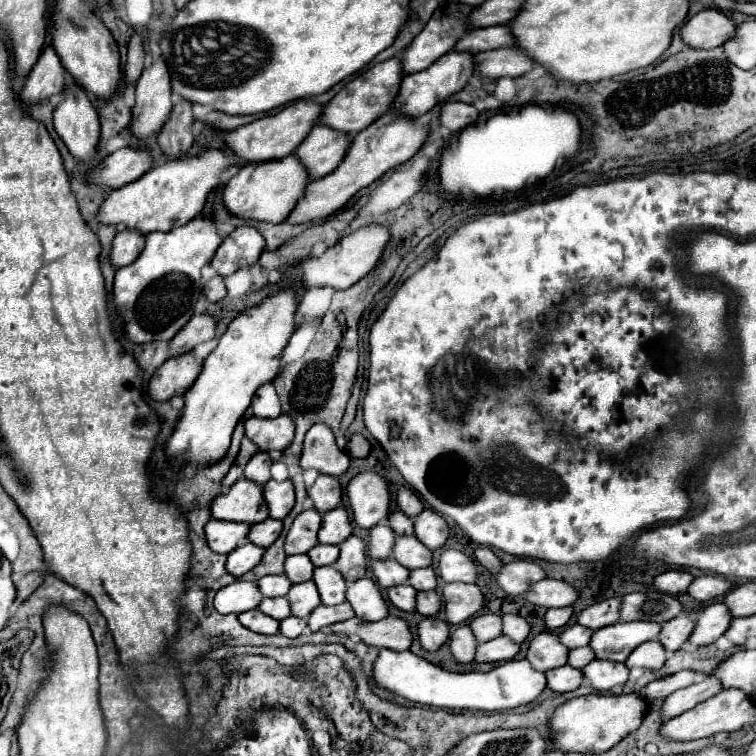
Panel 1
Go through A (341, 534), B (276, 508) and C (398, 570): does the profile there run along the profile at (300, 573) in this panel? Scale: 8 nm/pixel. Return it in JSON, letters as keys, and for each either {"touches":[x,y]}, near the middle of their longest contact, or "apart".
{"A":"apart","B":"apart","C":"apart"}

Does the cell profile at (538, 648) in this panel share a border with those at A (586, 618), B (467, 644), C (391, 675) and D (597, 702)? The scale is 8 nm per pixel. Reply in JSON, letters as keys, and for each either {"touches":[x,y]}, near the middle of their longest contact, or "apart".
{"A":"apart","B":"apart","C":{"touches":[532,666]},"D":"apart"}

